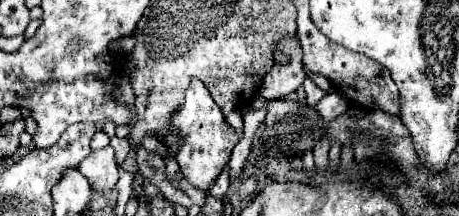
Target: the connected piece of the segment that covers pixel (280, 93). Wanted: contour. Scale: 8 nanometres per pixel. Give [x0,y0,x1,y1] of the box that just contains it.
[260,36,306,100]

